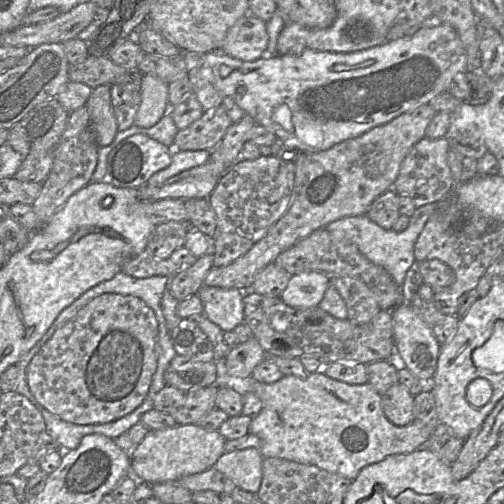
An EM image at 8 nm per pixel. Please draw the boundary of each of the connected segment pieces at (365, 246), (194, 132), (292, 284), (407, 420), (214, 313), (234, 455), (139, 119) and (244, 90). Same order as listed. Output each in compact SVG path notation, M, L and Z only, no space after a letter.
M435 206L418 207L410 216L408 227L402 232L393 229L384 229L373 222L366 214L361 216L349 216L338 219L326 225L328 231L340 231L346 238L354 242L359 251L372 263L383 267L393 278L395 283L402 286L407 271L415 265L414 247L428 218L435 211Z
M220 105L203 112L202 116L181 129L175 136L174 150L213 150L233 124L225 108Z
M319 271L301 272L291 275L281 300L293 308L317 307L330 285L330 276Z
M400 382L382 395L382 409L387 419L396 426L407 426L415 419L414 395Z
M202 285L196 295L203 304L203 314L222 331L233 331L244 322L245 291Z
M250 447L224 452L214 467L230 478L237 487L256 495L262 481L262 461L259 449Z
M145 74L141 83L141 101L134 125L154 126L169 111L168 84L156 75Z
M439 23L436 26L423 26L413 35L386 41L381 45L369 49L349 53L316 51L307 48L300 55L266 55L265 53L265 56L253 61L236 59L221 51L211 51L195 57L198 58L197 62L203 77L208 80L223 97L231 97L256 124L262 125L270 130L287 146L306 153L327 150L342 141L358 137L374 127L386 124L396 117L414 110L420 105L428 104L434 97L448 91L455 74L468 72L467 57L462 41L456 30L447 23Z

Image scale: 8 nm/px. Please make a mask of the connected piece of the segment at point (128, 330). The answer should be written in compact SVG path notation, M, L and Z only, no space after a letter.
M104 293L59 327L32 358L27 383L36 400L60 419L79 425L116 421L146 398L159 357L154 311L132 295Z

